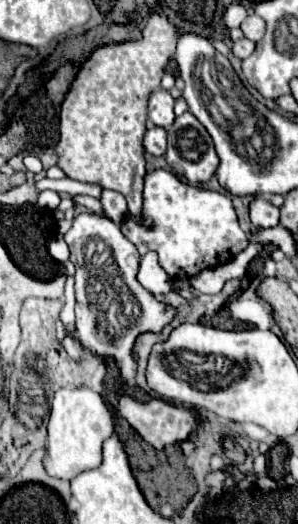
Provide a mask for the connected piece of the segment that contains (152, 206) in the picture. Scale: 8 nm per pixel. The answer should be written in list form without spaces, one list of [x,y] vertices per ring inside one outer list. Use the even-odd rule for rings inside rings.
[[[155,170],[145,176],[143,212],[153,224],[151,228],[135,226],[135,222],[127,220],[121,224],[121,232],[137,246],[141,256],[155,250],[159,254],[159,264],[171,278],[191,278],[205,268],[219,266],[235,258],[249,244],[249,233],[241,230],[227,196],[183,184],[173,172]]]

